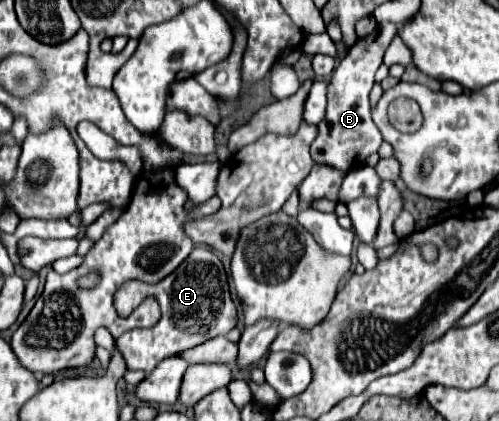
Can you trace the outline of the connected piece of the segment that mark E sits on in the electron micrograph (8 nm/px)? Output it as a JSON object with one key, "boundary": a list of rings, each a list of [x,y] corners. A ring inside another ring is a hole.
{"boundary":[[[194,248],[192,254],[170,274],[162,284],[126,284],[126,288],[118,290],[116,296],[116,312],[118,316],[130,316],[146,298],[156,298],[162,308],[162,318],[154,328],[130,330],[118,338],[118,350],[126,360],[128,370],[144,370],[152,372],[158,362],[168,356],[178,356],[188,348],[194,348],[208,340],[208,334],[202,334],[198,324],[210,324],[212,338],[228,334],[238,324],[238,312],[228,292],[226,274],[222,262],[212,250]],[[182,324],[196,324],[194,328],[186,328]]]}

